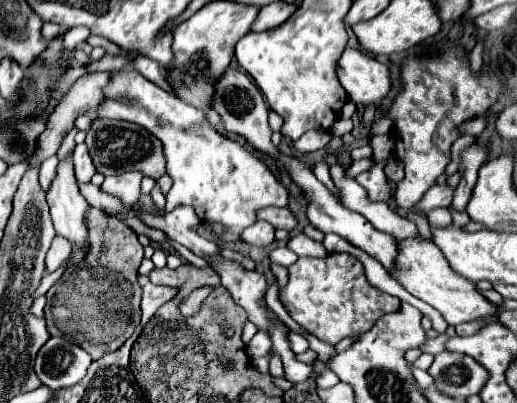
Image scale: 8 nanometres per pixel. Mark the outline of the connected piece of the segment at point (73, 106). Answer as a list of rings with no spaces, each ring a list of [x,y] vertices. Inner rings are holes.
[[[92,73],[80,77],[70,87],[70,91],[56,105],[54,113],[48,117],[46,131],[38,137],[38,151],[32,157],[32,163],[42,163],[48,155],[56,155],[62,137],[74,127],[74,119],[98,107],[100,99],[104,99],[102,87],[108,83],[108,79],[110,73]]]

